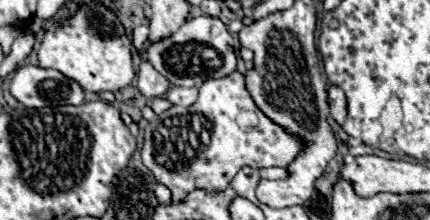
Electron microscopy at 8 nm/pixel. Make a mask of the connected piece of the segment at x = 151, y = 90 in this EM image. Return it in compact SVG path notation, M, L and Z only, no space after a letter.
M144 60L140 64L138 70L138 90L146 96L146 98L156 98L156 96L164 96L170 88L168 78L164 78L148 60Z

